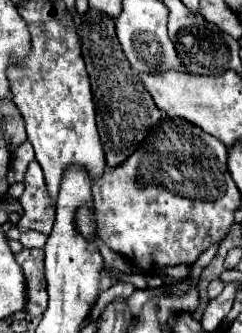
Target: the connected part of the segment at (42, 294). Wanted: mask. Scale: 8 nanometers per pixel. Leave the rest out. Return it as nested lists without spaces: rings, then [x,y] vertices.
[[[24,249],[16,255],[16,261],[24,267],[28,277],[28,315],[42,315],[46,307],[46,283],[44,283],[44,251],[42,249]]]

